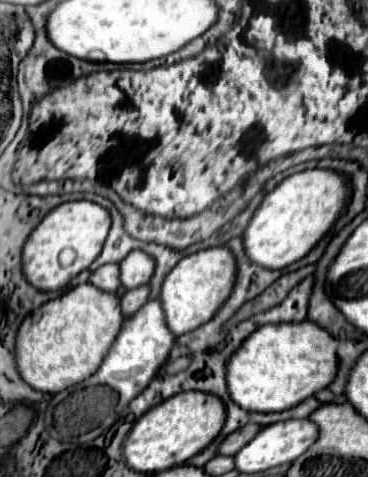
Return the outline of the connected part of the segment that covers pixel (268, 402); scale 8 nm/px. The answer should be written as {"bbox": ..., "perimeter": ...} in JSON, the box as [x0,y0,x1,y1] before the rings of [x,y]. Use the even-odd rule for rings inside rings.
{"bbox":[226,323,336,413],"perimeter":[[[316,323],[262,325],[228,359],[226,383],[232,401],[244,411],[276,413],[292,409],[324,389],[334,379],[336,367],[334,339],[330,339]]]}

